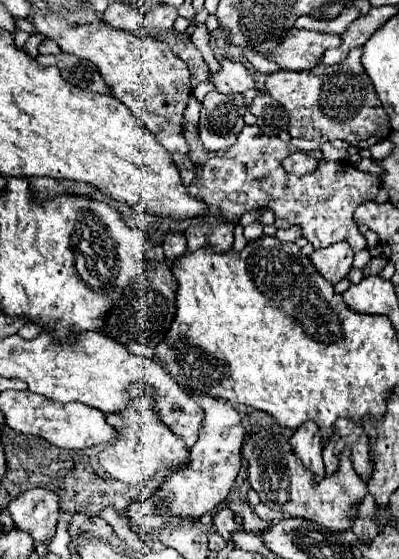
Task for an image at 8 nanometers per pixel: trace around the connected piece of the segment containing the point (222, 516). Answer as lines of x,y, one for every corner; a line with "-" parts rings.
223,507
223,509
219,509
219,511
215,513
213,523
215,523
217,533
219,533
219,535
221,535
221,537
223,537
227,543
233,543
233,541
229,539
229,535
231,535
233,531
245,531
245,529
243,529
243,525
235,521
233,511
229,511
227,507

